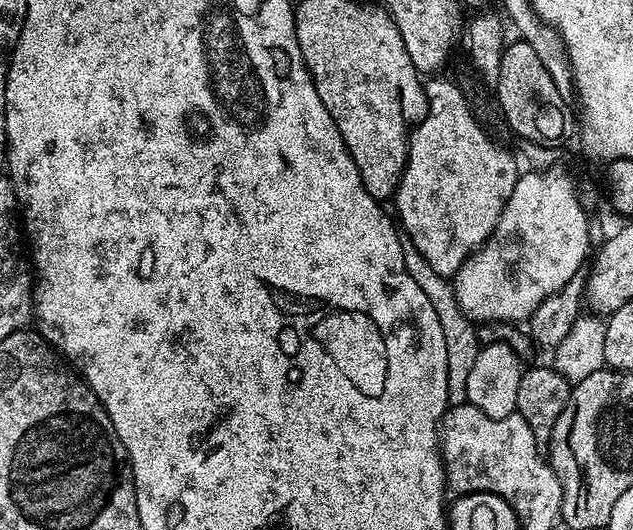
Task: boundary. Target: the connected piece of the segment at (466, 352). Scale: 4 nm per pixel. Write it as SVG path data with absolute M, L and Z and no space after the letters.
M412 245L406 246L405 264L407 273L415 277L419 289L427 293L427 301L431 301L435 314L439 316L439 325L443 325L443 337L447 344L447 397L449 406L457 407L467 400L467 376L475 366L475 357L479 350L478 328L474 320L468 319L463 309L459 309L459 301L453 292L452 282L446 276L435 273L435 269L431 269L431 265Z

